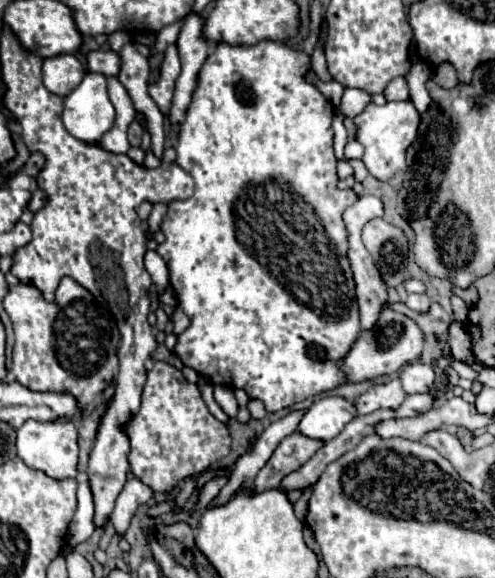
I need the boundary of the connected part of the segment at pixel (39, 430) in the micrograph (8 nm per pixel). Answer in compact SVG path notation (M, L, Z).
M30 420L22 428L16 430L16 454L24 460L26 466L34 470L46 472L50 478L76 478L76 464L78 464L78 432L70 420L56 420L56 422L38 422Z

